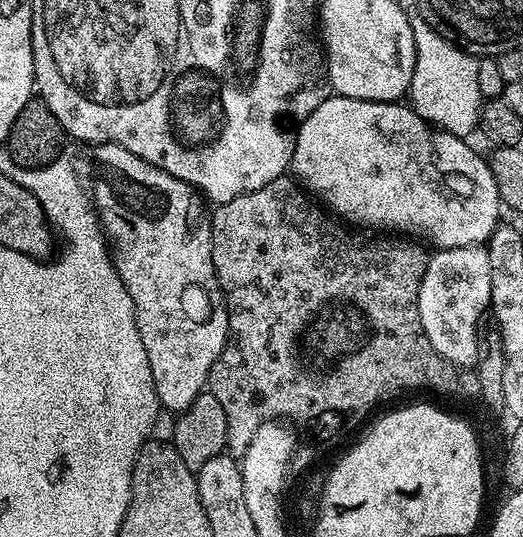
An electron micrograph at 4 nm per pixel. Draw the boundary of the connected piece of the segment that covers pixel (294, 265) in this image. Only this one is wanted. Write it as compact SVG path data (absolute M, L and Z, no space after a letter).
M288 176L267 183L267 187L259 187L259 191L239 195L216 206L212 211L213 270L219 279L221 290L225 292L229 338L225 340L225 350L221 352L221 357L216 365L211 367L207 389L215 395L215 399L219 399L223 412L227 414L227 449L232 456L238 459L242 457L251 443L251 435L255 435L255 431L259 431L265 421L284 419L294 426L302 425L313 433L341 433L344 429L351 428L356 421L363 420L380 401L389 401L392 397L399 396L404 389L430 389L433 393L453 393L458 388L458 370L447 359L443 359L443 355L439 355L435 347L431 347L431 339L427 339L419 319L417 296L430 259L430 254L424 253L420 244L409 239L372 241L369 237L360 237L357 234L360 232L350 231L344 224L334 220L296 180Z

